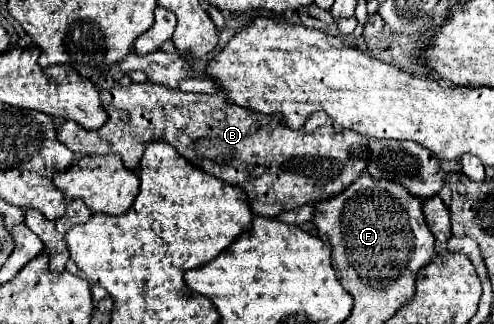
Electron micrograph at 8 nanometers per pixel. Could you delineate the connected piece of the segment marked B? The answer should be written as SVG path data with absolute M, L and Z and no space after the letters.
M149 82L101 91L100 100L109 114L107 124L91 132L67 120L57 130L59 142L63 142L75 154L89 154L89 156L119 154L123 158L125 168L135 170L149 142L167 140L177 148L177 152L183 158L187 158L197 168L205 170L207 174L227 184L241 186L249 194L251 210L265 212L257 216L275 218L281 212L289 212L299 206L315 204L331 196L337 196L339 192L347 190L349 184L355 182L371 162L369 140L365 136L359 136L357 132L337 132L333 126L333 119L323 111L311 114L302 130L291 130L285 124L279 124L275 116L263 116L263 114L251 112L217 94L187 94L181 90L173 90L173 88L157 86Z

